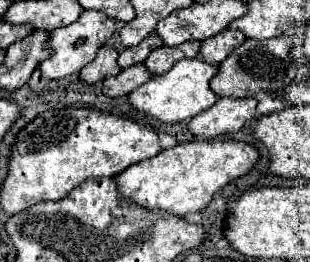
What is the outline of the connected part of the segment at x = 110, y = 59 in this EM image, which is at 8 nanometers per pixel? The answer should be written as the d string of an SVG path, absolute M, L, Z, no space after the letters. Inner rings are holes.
M102 47L96 55L96 59L92 63L88 63L82 71L80 71L80 81L86 85L94 85L98 81L104 81L106 77L112 77L116 73L120 73L120 67L116 63L118 51L112 47Z

